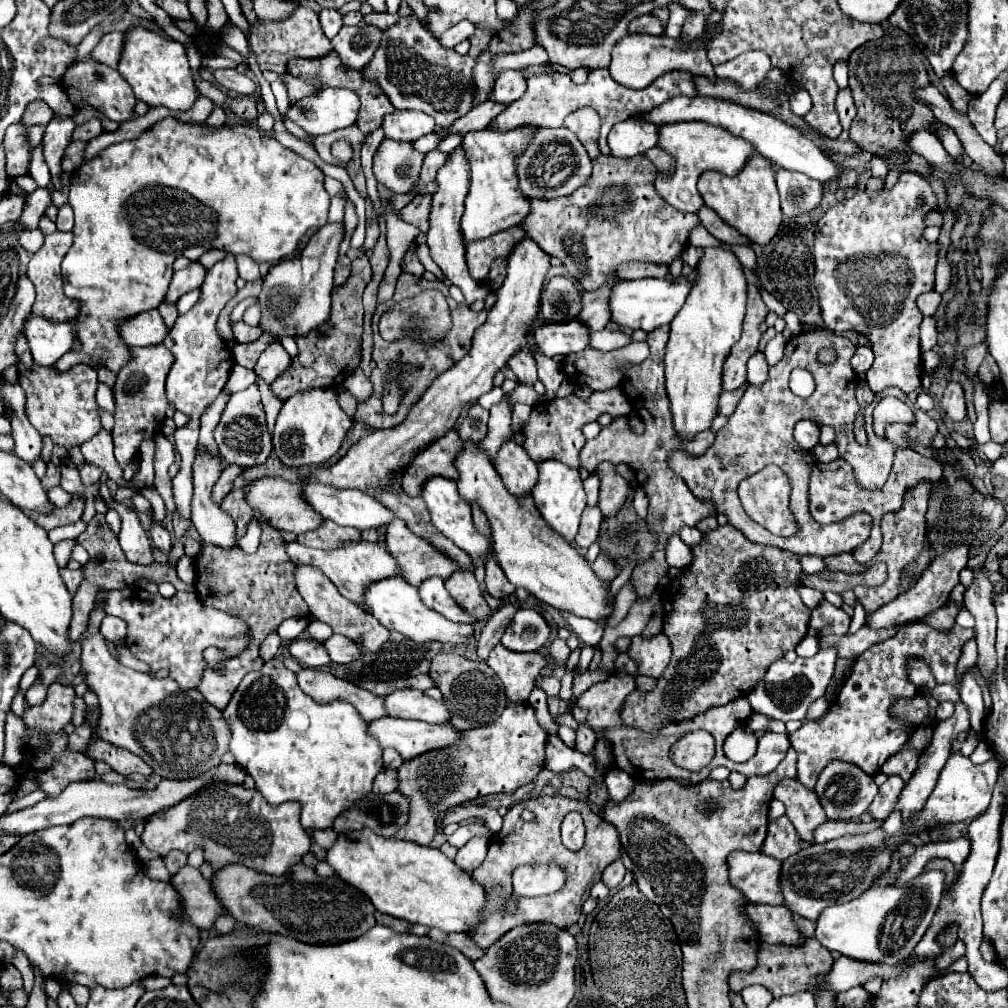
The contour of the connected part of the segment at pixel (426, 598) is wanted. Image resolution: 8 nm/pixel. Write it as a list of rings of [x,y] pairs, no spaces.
[[[428,578],[428,580],[424,580],[418,586],[418,592],[420,592],[420,600],[428,608],[434,608],[438,614],[446,616],[448,620],[472,624],[472,618],[452,600],[448,590],[444,588],[444,580],[442,578]]]

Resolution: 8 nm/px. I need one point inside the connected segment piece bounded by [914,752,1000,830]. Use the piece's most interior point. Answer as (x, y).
(963, 792)

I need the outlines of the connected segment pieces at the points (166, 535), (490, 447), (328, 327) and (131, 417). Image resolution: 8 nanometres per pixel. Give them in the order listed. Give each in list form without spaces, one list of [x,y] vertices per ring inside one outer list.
[[[152,524],[152,528],[150,528],[150,538],[152,538],[152,544],[154,544],[160,552],[164,552],[166,556],[172,554],[172,538],[170,538],[170,532],[168,532],[164,526]]]
[[[504,396],[500,404],[490,408],[490,422],[488,422],[488,436],[480,442],[480,446],[486,450],[490,460],[496,456],[500,444],[510,438],[512,434],[512,408],[508,404],[508,398]]]
[[[362,254],[360,258],[352,260],[352,274],[346,280],[346,284],[336,286],[332,290],[332,312],[330,318],[314,328],[310,334],[302,336],[298,342],[298,356],[292,360],[292,366],[286,374],[278,376],[270,384],[272,392],[280,398],[286,400],[296,392],[304,390],[314,390],[314,388],[340,388],[344,380],[356,370],[360,364],[358,348],[362,340],[362,318],[364,318],[364,306],[362,306],[362,292],[366,284],[370,282],[372,268],[368,262],[368,256]]]
[[[156,344],[150,348],[130,348],[130,360],[118,372],[116,384],[112,388],[114,394],[114,454],[122,468],[130,466],[138,458],[138,450],[142,440],[154,438],[166,418],[166,394],[164,382],[172,364],[172,354],[164,344]]]

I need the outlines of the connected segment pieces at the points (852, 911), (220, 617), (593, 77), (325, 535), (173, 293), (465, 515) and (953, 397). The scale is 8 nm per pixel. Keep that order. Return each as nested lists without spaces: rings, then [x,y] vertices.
[[[930,870],[902,888],[870,888],[852,902],[828,906],[816,920],[814,938],[828,950],[868,962],[896,964],[914,952],[942,900],[944,874]]]
[[[108,590],[106,598],[102,602],[106,614],[120,616],[120,604],[126,608],[128,618],[121,618],[128,626],[126,648],[138,660],[150,666],[148,674],[154,676],[158,670],[168,668],[170,678],[176,680],[178,686],[186,690],[198,686],[204,668],[202,660],[204,648],[218,646],[226,650],[228,656],[236,656],[248,644],[246,638],[248,628],[240,618],[198,604],[194,592],[176,592],[172,598],[162,598],[160,594],[152,594],[150,600],[144,601],[136,597],[123,598],[119,590]]]
[[[606,68],[604,70],[590,70],[588,80],[584,84],[574,84],[570,80],[570,76],[564,72],[538,74],[538,76],[528,78],[528,88],[526,88],[524,96],[518,98],[514,104],[508,104],[506,112],[502,112],[502,116],[498,116],[498,120],[492,120],[488,124],[488,128],[506,130],[506,128],[522,128],[526,124],[530,124],[532,128],[536,128],[536,126],[556,128],[556,126],[564,124],[564,118],[570,112],[584,108],[584,106],[590,106],[600,114],[600,120],[602,120],[602,132],[600,132],[600,140],[598,140],[600,152],[610,154],[610,148],[606,144],[606,136],[616,122],[622,122],[622,120],[626,120],[638,112],[648,112],[672,96],[696,96],[694,84],[692,84],[688,72],[666,72],[642,90],[628,90],[628,88],[616,84]]]
[[[322,520],[322,524],[318,528],[298,536],[300,544],[312,546],[312,548],[332,548],[332,546],[340,546],[340,542],[348,542],[348,540],[358,542],[360,532],[350,526],[338,526],[330,520]]]
[[[192,262],[188,268],[184,268],[184,270],[180,270],[180,272],[174,272],[164,302],[166,302],[166,304],[168,304],[168,302],[174,304],[174,302],[176,302],[180,296],[184,296],[186,292],[196,290],[196,288],[202,284],[204,274],[206,274],[206,270],[204,270],[198,262]]]
[[[432,476],[424,482],[422,486],[422,498],[428,506],[428,512],[432,516],[432,524],[436,526],[438,532],[442,532],[446,538],[450,538],[458,548],[462,548],[464,552],[468,552],[472,558],[484,558],[486,556],[486,548],[488,548],[488,540],[478,534],[474,530],[474,524],[472,524],[472,510],[470,510],[470,504],[464,502],[460,496],[458,496],[458,490],[456,490],[456,482],[450,480],[450,478],[440,478],[440,476]]]
[[[950,382],[946,386],[946,392],[944,392],[942,400],[940,400],[940,408],[954,422],[960,422],[962,418],[966,418],[966,404],[964,404],[964,394],[962,394],[962,386],[960,384]]]

